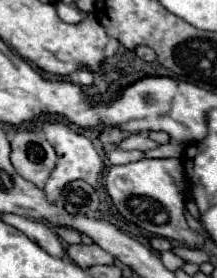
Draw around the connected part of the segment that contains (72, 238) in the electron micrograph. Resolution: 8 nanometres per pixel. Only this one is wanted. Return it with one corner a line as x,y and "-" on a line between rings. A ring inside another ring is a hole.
57,226
55,234
67,244
79,244
81,242
81,234
77,230
73,230
73,228
67,228
67,226

